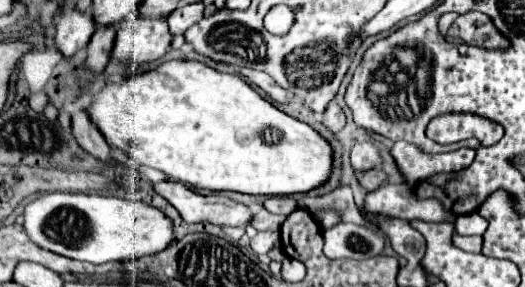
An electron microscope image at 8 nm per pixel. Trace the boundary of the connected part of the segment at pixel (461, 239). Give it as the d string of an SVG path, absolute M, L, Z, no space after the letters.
M454 234L454 244L466 252L482 252L482 240L480 238L472 238L472 236L460 236Z

